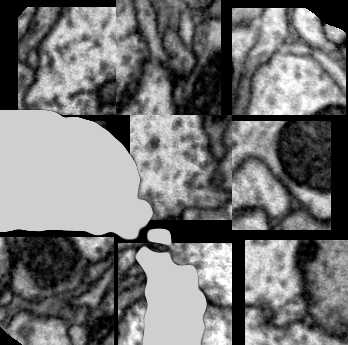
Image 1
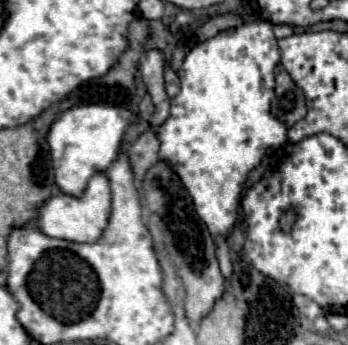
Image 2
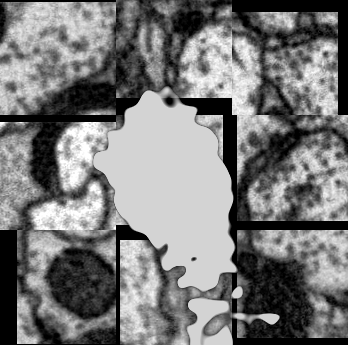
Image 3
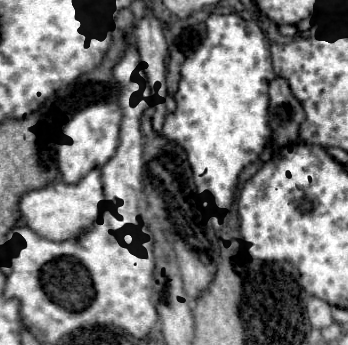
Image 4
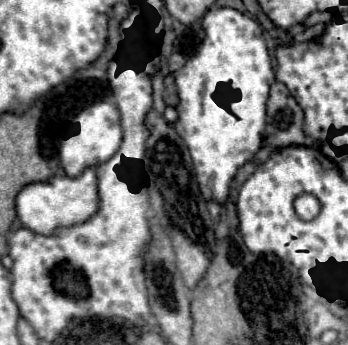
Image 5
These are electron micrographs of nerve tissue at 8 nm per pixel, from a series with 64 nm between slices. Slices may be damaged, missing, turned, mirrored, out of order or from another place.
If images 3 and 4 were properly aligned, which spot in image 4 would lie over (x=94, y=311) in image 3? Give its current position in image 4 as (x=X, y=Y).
(x=77, y=313)

